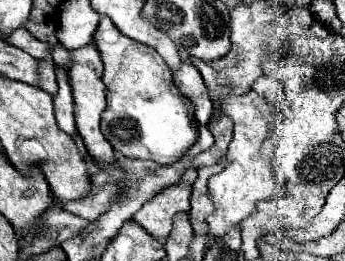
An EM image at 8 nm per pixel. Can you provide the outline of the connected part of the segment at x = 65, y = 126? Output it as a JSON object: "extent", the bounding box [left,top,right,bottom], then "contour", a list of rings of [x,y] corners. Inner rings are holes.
{"extent":[53,78,77,135],"contour":[[[57,78],[57,84],[59,84],[59,92],[53,98],[55,118],[63,132],[73,135],[77,132],[77,128],[75,128],[71,88],[69,88],[67,78],[63,78],[63,80]]]}

